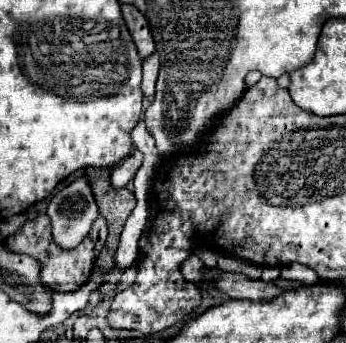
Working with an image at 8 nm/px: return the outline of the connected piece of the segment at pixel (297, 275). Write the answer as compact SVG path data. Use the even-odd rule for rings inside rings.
M289 263L289 265L281 267L281 279L303 283L303 285L315 285L319 281L317 273L301 263Z

